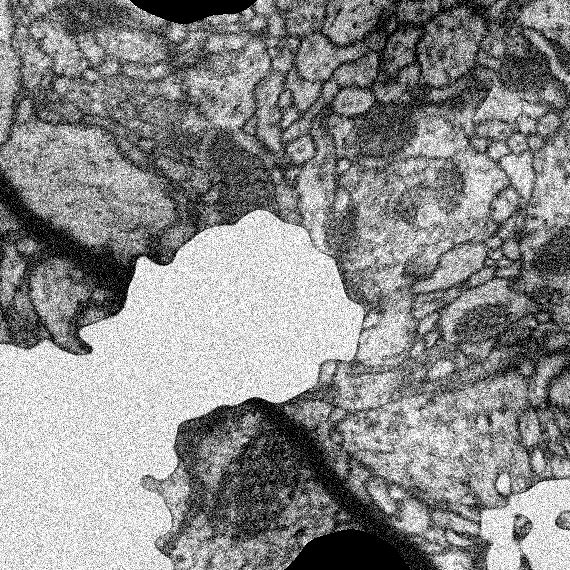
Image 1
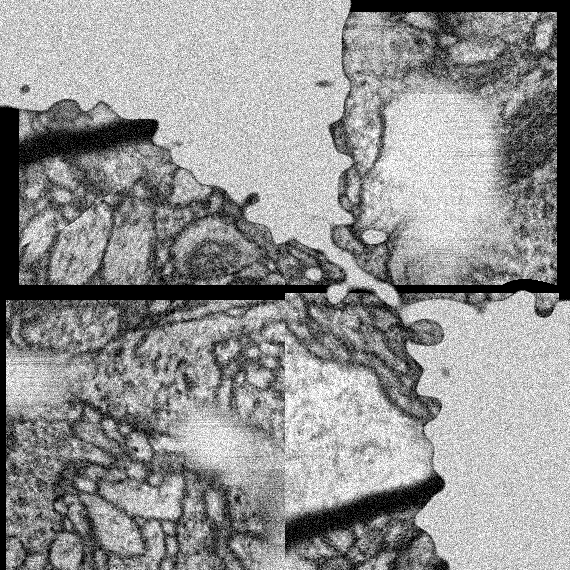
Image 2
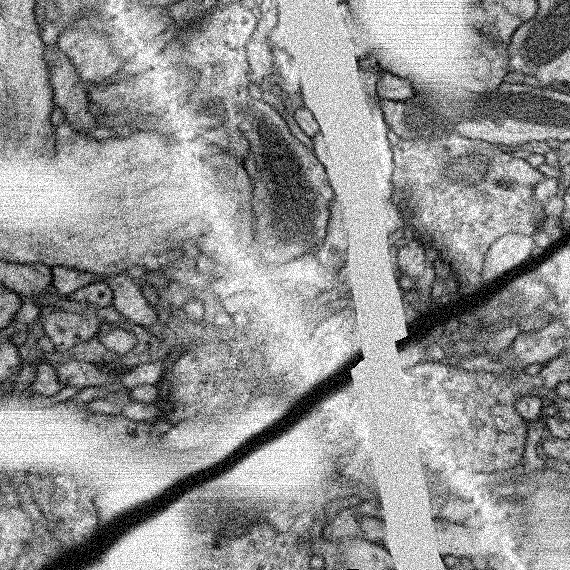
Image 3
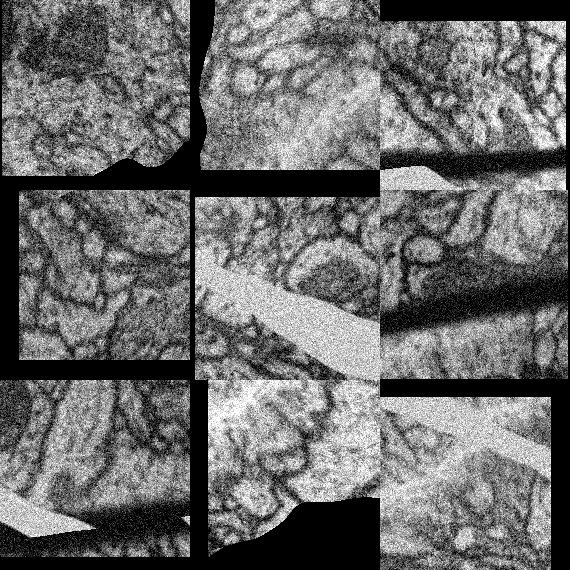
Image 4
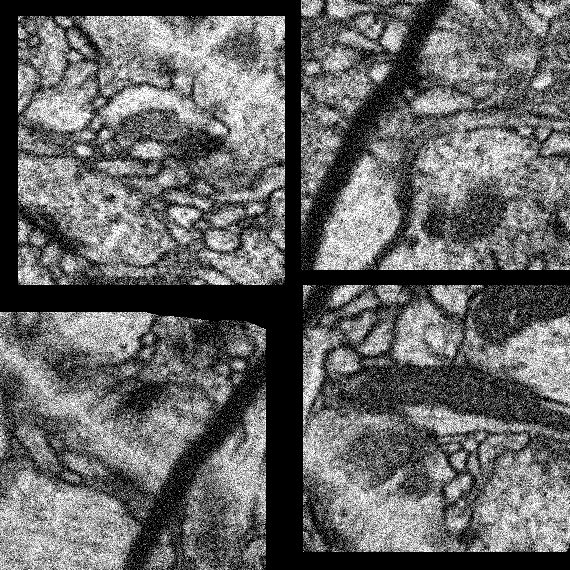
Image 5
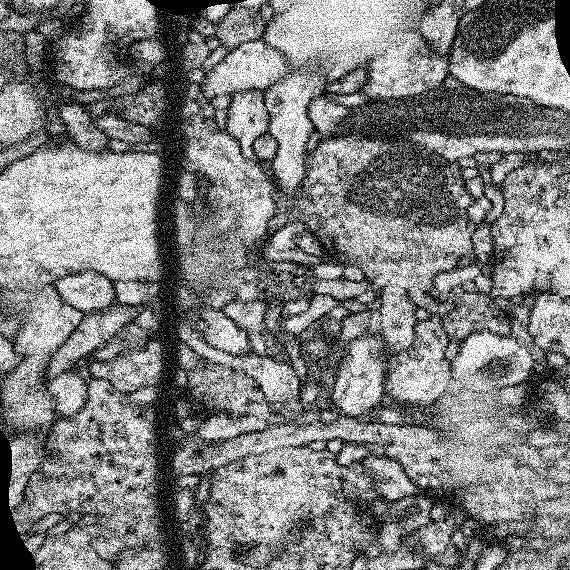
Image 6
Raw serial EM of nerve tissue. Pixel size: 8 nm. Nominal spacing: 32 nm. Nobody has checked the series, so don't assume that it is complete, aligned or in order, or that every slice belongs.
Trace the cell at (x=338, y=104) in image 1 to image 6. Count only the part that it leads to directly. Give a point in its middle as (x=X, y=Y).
(x=330, y=119)

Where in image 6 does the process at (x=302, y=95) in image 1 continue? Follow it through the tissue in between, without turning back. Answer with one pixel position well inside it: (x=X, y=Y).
(x=247, y=117)

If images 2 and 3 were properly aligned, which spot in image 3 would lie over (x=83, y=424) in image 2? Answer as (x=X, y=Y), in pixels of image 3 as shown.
(x=358, y=458)

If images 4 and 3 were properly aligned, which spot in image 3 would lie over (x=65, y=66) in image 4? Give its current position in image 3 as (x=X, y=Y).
(x=233, y=522)

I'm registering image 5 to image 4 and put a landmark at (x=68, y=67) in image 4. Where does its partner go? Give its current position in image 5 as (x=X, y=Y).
(x=466, y=234)

